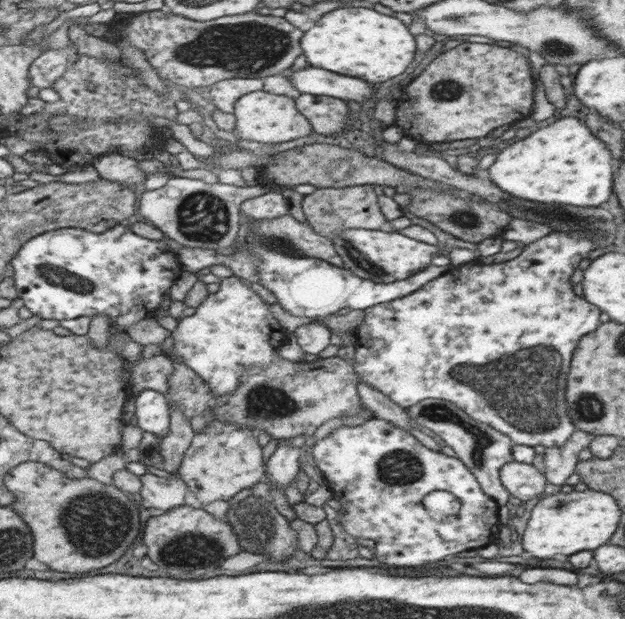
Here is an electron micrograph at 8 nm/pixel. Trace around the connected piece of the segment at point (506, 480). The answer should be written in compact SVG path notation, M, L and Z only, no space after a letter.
M510 461L499 469L499 479L503 488L511 497L523 503L541 494L547 484L544 475L531 464Z

